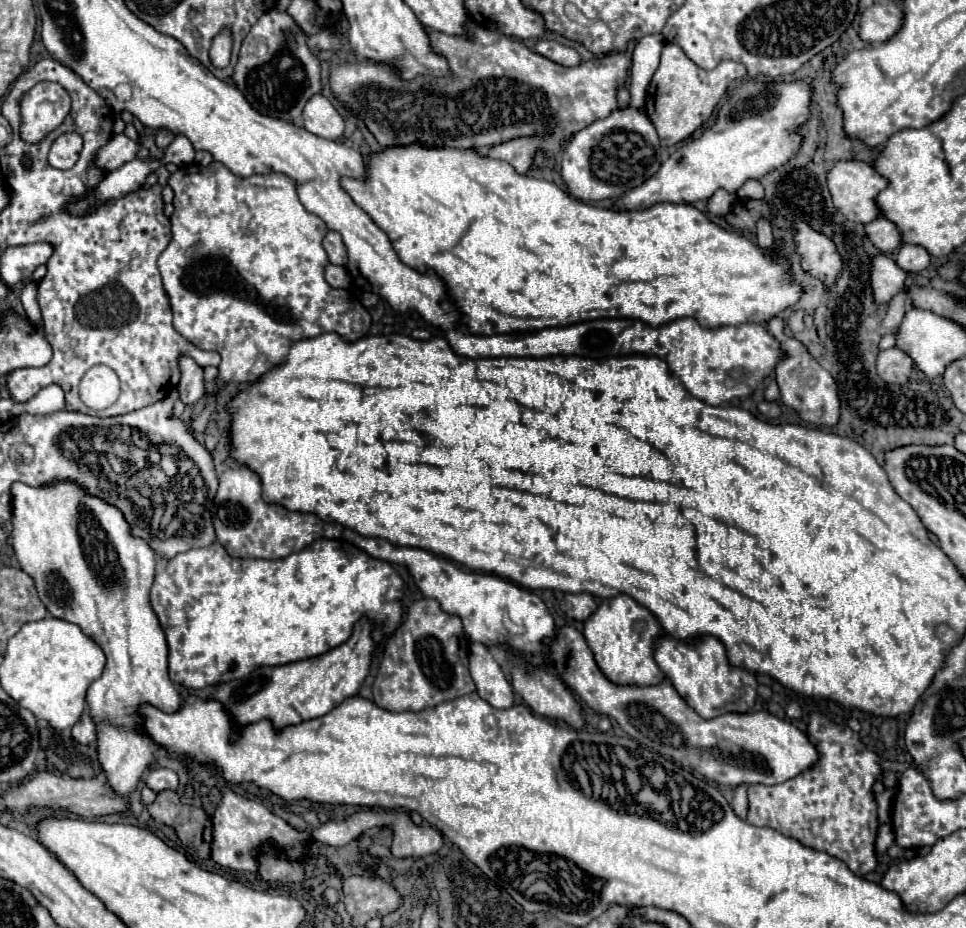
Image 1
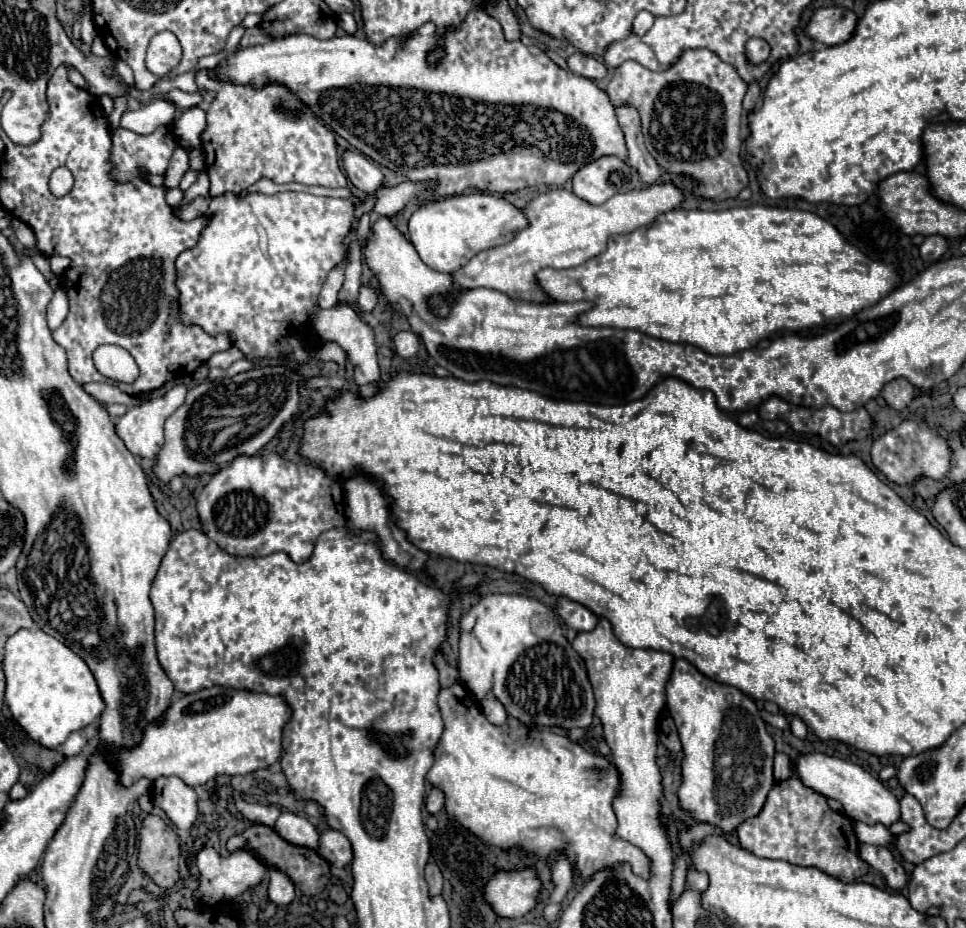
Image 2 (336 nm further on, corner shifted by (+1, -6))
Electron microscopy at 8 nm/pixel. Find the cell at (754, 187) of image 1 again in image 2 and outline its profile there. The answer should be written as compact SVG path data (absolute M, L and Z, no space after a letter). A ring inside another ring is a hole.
M757 81L749 83L749 87L747 87L747 95L745 95L743 100L743 109L745 112L752 111L759 106L761 99L760 95L761 89L759 89L759 83L757 83Z

